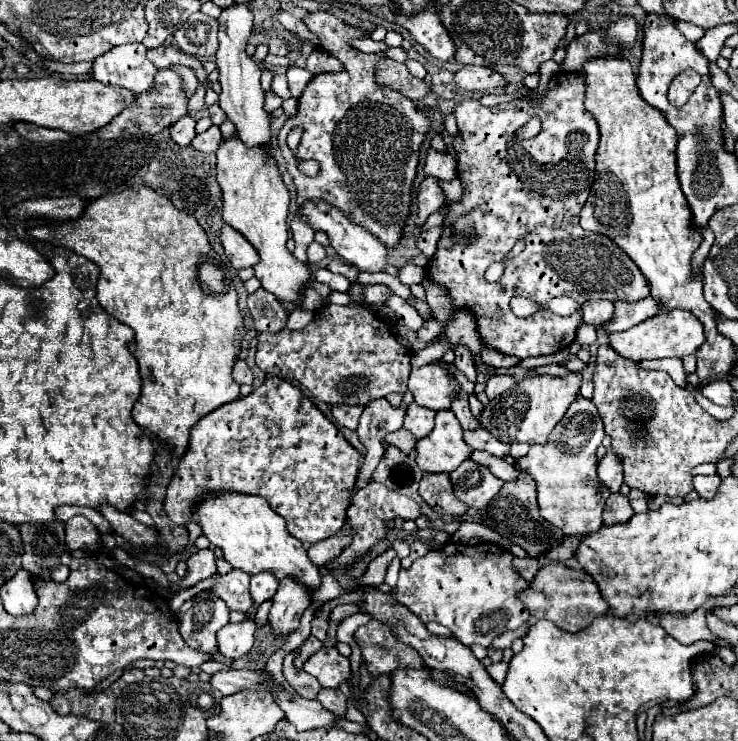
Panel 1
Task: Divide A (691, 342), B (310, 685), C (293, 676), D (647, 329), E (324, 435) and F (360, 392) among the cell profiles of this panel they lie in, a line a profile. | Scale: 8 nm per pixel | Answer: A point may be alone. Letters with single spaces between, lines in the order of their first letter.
A D
B C
E
F

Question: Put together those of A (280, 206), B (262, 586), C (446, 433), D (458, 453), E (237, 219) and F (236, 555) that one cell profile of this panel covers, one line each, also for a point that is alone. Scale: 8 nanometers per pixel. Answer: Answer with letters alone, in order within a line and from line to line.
A E
B
C D
F

